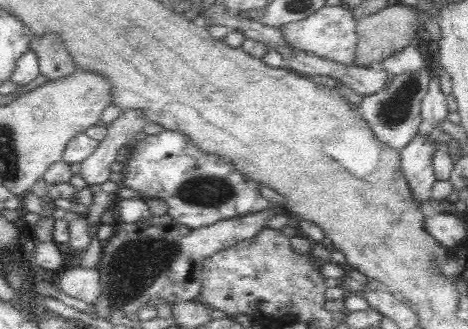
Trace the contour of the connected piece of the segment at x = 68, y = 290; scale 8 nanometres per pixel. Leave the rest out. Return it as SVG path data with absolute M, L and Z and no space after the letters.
M73 267L70 270L58 273L54 283L58 290L65 292L67 296L94 303L101 292L100 274L96 267Z

